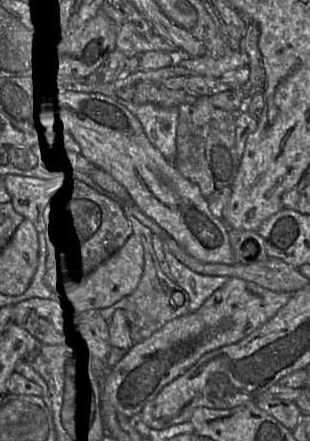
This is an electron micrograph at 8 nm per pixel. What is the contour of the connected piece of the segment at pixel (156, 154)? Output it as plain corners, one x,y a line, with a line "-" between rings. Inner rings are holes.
54,93
48,105
48,118
52,126
63,127
68,131
78,143
78,151
81,152
85,158
92,163
94,166
103,169
113,176
119,183
121,183
128,191
131,199
135,205
148,217
154,220
160,227
162,227
174,240
192,257
198,259
204,263
220,263
227,265
236,264
231,244
229,240
229,227
221,219
215,217
208,205
208,200
203,196
199,186
187,178
185,178
176,166
168,161
158,149
156,149
151,142
148,140
144,133
140,121
133,115
125,106
121,105
116,99
118,97
109,97
102,94
96,93

